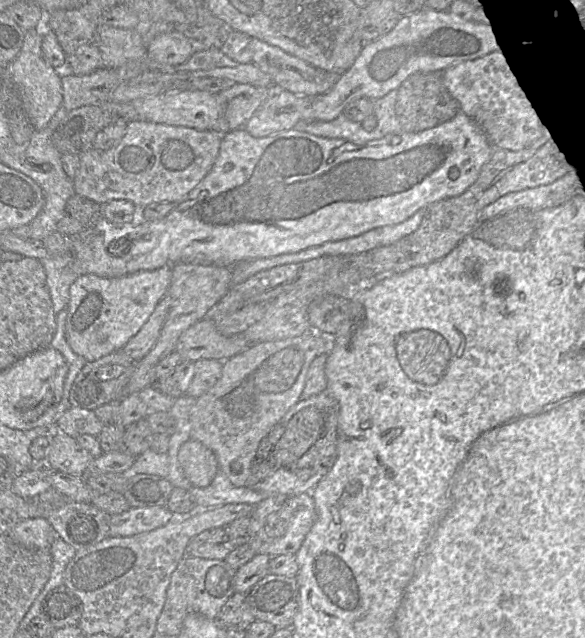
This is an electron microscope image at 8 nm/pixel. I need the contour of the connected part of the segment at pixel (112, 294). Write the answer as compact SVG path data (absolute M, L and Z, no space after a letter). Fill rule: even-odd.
M172 265L121 277L78 276L70 288L66 320L66 339L72 350L88 362L121 350L166 296L171 279Z

